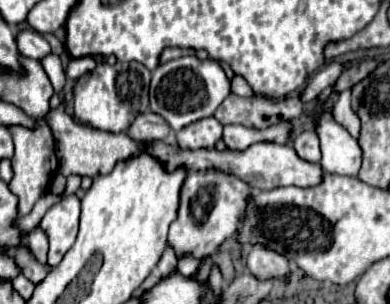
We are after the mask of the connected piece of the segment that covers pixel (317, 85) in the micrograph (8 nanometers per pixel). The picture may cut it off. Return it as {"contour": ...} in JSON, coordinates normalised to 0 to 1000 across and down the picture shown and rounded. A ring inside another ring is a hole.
{"contour":[[[846,204],[846,211],[836,211],[826,230],[815,230],[815,237],[790,263],[785,289],[774,296],[774,329],[779,329],[779,336],[805,329],[831,289],[851,283],[851,276],[867,263],[867,250],[882,237],[882,224],[887,224],[887,217],[882,217],[877,204]]]}

